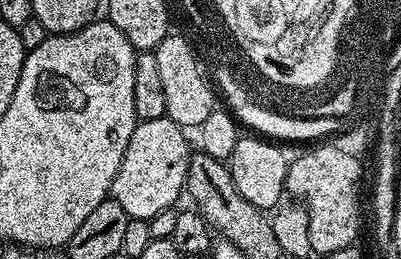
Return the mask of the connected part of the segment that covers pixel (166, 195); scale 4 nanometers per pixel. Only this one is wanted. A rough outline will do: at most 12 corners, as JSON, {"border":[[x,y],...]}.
{"border":[[166,116],[136,121],[110,197],[149,220],[184,193],[193,147]]}

